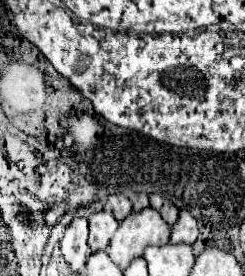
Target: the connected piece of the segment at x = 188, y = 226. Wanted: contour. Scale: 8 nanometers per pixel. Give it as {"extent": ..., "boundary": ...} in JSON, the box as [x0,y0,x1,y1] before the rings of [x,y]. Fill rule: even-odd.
{"extent":[170,211,198,245],"boundary":[[[180,211],[178,221],[172,225],[170,243],[188,243],[192,245],[198,237],[198,225],[196,219],[188,211]]]}

